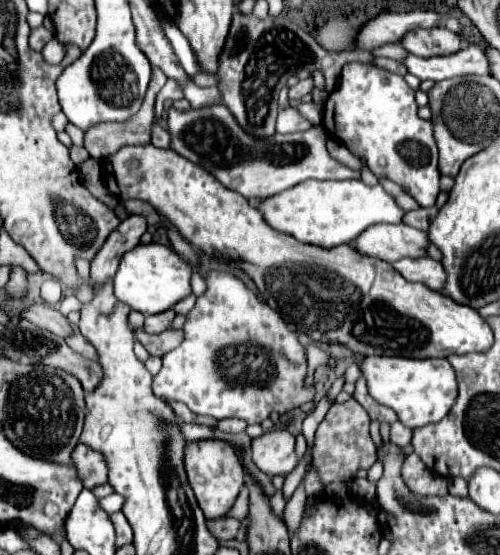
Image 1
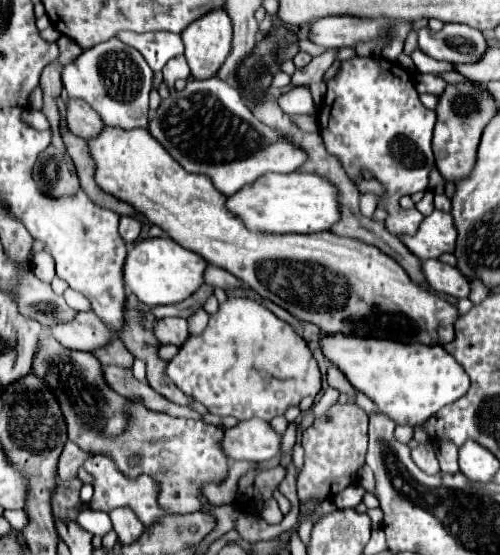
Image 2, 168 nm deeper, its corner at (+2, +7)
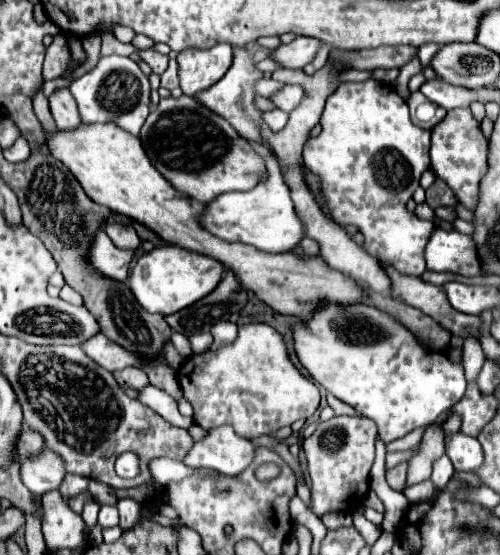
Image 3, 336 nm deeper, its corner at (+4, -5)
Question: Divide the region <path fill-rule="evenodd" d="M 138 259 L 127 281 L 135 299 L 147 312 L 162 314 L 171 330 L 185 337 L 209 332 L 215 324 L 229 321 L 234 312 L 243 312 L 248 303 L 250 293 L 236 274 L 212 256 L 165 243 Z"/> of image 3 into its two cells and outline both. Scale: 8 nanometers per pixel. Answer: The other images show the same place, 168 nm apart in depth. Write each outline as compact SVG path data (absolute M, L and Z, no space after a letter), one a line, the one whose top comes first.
M165 243L144 252L128 275L128 286L147 312L168 316L210 294L221 282L227 269L216 258L187 248Z
M228 269L210 294L184 310L164 316L164 319L173 332L185 337L198 332L209 332L215 324L229 321L229 316L234 312L243 312L249 295L232 269Z

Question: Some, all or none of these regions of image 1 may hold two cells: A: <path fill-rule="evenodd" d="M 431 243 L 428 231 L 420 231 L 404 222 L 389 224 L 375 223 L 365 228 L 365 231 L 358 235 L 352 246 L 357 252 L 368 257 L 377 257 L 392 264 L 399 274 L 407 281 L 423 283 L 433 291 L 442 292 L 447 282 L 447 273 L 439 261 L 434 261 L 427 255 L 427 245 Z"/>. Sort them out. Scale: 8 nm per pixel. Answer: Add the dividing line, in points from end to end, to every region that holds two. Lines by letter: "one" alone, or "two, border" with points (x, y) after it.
A: two, border (428, 256), (404, 256), (391, 263)

